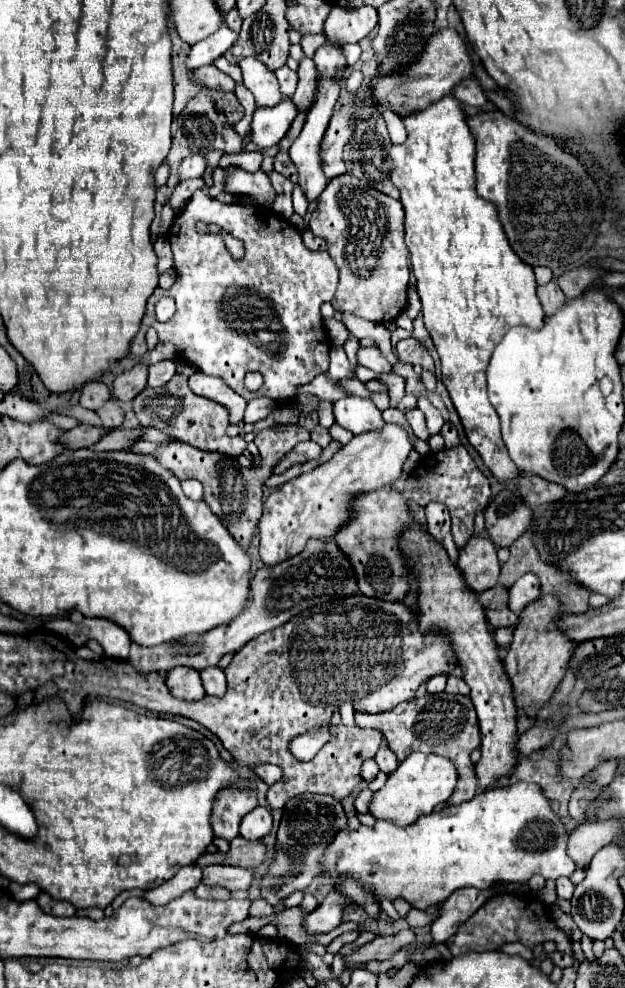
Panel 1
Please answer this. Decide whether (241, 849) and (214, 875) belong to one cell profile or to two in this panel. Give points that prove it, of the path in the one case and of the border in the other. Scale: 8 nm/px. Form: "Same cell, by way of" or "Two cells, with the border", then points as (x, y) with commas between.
Two cells, with the border (202, 869), (204, 869), (206, 866), (213, 865), (239, 866), (242, 868), (252, 869)

